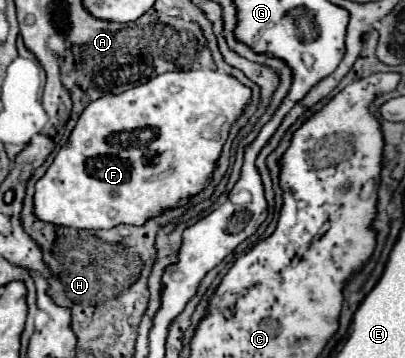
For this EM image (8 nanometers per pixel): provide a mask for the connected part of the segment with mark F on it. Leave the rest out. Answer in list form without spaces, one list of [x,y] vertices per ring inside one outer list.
[[[189,70],[189,72],[165,72],[141,86],[135,86],[133,90],[127,90],[125,94],[107,94],[105,98],[99,98],[97,102],[91,102],[79,116],[77,126],[73,128],[67,144],[57,152],[53,164],[47,168],[45,176],[35,184],[35,214],[43,222],[51,222],[57,226],[69,226],[69,228],[89,228],[89,230],[101,230],[101,228],[115,228],[119,224],[129,224],[129,226],[145,226],[149,218],[161,216],[165,210],[181,208],[189,204],[189,198],[197,196],[203,192],[211,180],[213,172],[217,168],[223,144],[229,138],[231,126],[237,122],[237,118],[243,114],[245,106],[251,102],[251,88],[241,84],[235,76],[221,74],[217,70]]]

